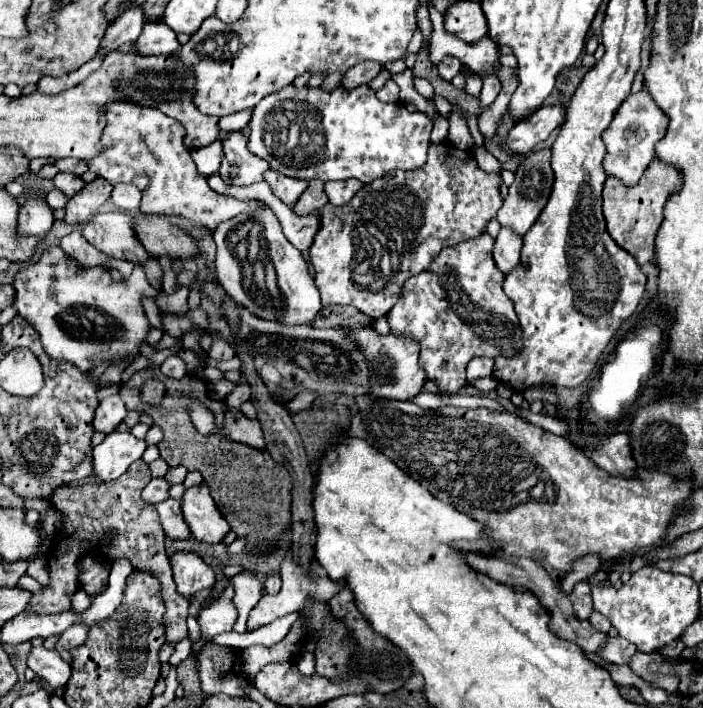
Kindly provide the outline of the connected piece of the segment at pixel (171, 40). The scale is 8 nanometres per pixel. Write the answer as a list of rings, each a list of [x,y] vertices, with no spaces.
[[[150,21],[144,25],[136,47],[142,55],[172,55],[180,43],[176,39],[176,33],[166,23]]]

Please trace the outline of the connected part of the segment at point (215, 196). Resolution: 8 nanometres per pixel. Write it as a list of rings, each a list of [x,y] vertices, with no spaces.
[[[132,99],[110,101],[104,107],[104,113],[108,125],[100,139],[100,153],[86,163],[88,171],[112,185],[132,183],[132,179],[140,175],[148,177],[148,187],[142,191],[140,213],[166,217],[180,215],[214,231],[224,219],[240,213],[252,213],[258,207],[256,201],[238,201],[210,189],[206,177],[198,173],[190,151],[184,145],[186,131],[180,121],[160,113],[156,107],[146,107]]]

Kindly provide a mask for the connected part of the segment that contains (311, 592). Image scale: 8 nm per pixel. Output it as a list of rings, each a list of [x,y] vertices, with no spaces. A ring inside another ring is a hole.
[[[284,559],[282,561],[282,567],[280,567],[280,577],[282,577],[282,589],[278,595],[264,595],[258,605],[250,611],[250,617],[248,617],[248,629],[256,629],[256,627],[262,627],[266,623],[272,623],[274,619],[278,617],[284,617],[288,613],[294,613],[294,611],[300,611],[304,607],[304,601],[306,597],[314,597],[318,601],[328,601],[332,595],[336,595],[340,591],[340,583],[330,583],[328,575],[324,575],[322,567],[314,561],[312,569],[310,569],[310,575],[306,575],[292,559]]]

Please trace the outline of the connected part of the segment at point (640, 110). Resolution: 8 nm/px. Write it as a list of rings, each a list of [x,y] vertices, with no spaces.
[[[646,91],[630,93],[628,99],[618,107],[612,125],[602,133],[606,143],[606,157],[604,157],[604,171],[620,179],[626,187],[634,187],[644,173],[644,169],[654,159],[654,143],[660,141],[666,133],[668,117],[656,107],[652,97]]]

